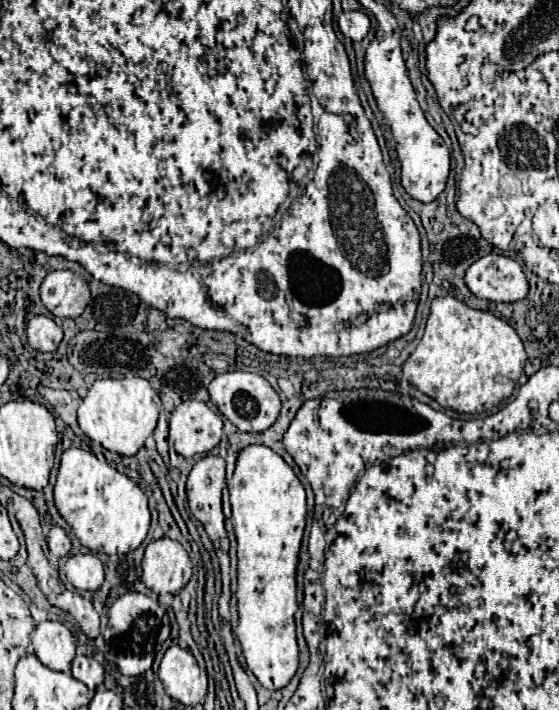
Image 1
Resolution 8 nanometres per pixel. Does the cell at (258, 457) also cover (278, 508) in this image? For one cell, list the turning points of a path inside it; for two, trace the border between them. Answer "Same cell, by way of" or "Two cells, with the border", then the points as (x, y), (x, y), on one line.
Same cell, by way of (259, 483)

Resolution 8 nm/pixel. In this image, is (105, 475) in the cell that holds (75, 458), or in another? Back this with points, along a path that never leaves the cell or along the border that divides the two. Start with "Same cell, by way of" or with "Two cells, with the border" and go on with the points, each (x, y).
Same cell, by way of (89, 475)

